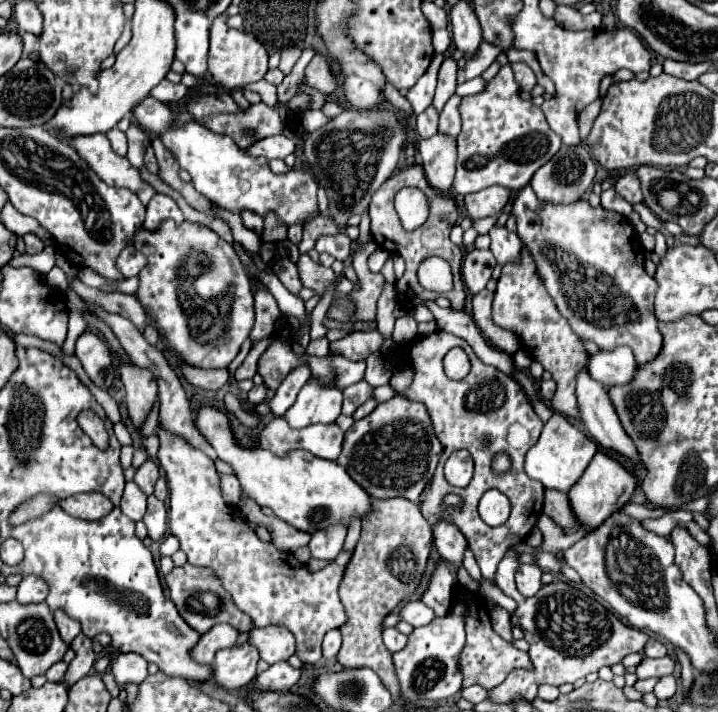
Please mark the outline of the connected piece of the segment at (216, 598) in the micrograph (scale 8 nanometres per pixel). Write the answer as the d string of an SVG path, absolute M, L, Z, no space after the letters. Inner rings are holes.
M185 563L183 567L175 567L171 573L167 573L165 583L169 589L169 597L175 603L175 607L179 609L181 617L187 621L189 627L199 631L201 635L219 623L229 623L239 631L249 631L253 627L251 617L247 617L247 613L243 613L231 601L231 595L223 589L219 577L215 577L215 573L211 573L211 569L199 569L199 567ZM227 597L229 597L229 609L227 609Z

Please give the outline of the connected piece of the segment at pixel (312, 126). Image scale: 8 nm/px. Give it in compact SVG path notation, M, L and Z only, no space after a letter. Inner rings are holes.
M309 111L305 117L303 117L303 127L307 129L307 131L315 131L315 129L321 129L327 121L331 121L331 117L327 117L327 115L323 115L323 113L319 113L319 111Z

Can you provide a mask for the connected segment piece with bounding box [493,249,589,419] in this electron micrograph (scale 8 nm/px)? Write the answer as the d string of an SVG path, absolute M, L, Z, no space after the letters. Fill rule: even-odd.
M523 249L521 253L521 263L503 267L493 297L493 321L499 327L515 333L523 341L529 355L535 357L543 365L543 369L553 375L553 379L557 381L557 393L551 401L553 409L565 417L579 419L577 397L575 397L575 375L579 369L587 369L589 353L583 347L581 339L571 331L567 321L563 321L553 299L545 291L543 281L539 279L535 263L527 253L527 249Z

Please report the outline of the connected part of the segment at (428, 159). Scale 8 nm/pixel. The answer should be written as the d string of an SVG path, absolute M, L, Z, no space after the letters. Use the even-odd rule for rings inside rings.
M437 133L431 139L419 141L417 149L431 187L441 193L447 193L455 177L457 141L453 137L447 137L445 133Z

